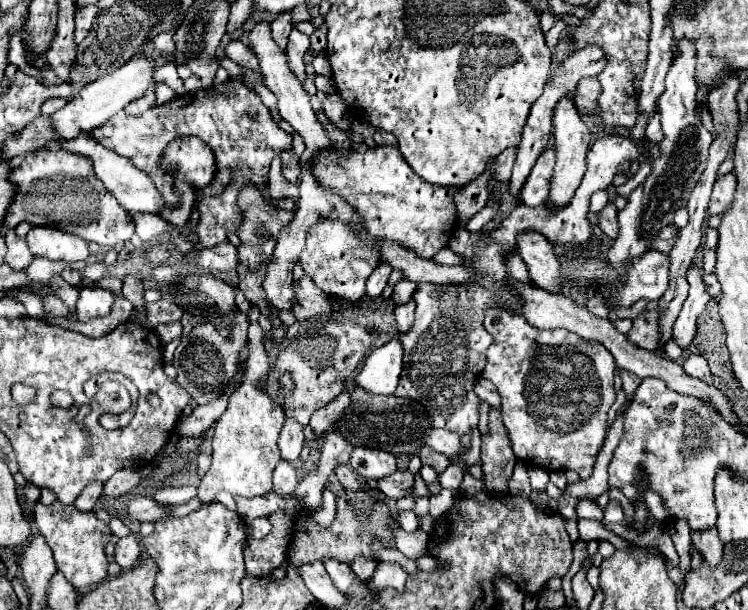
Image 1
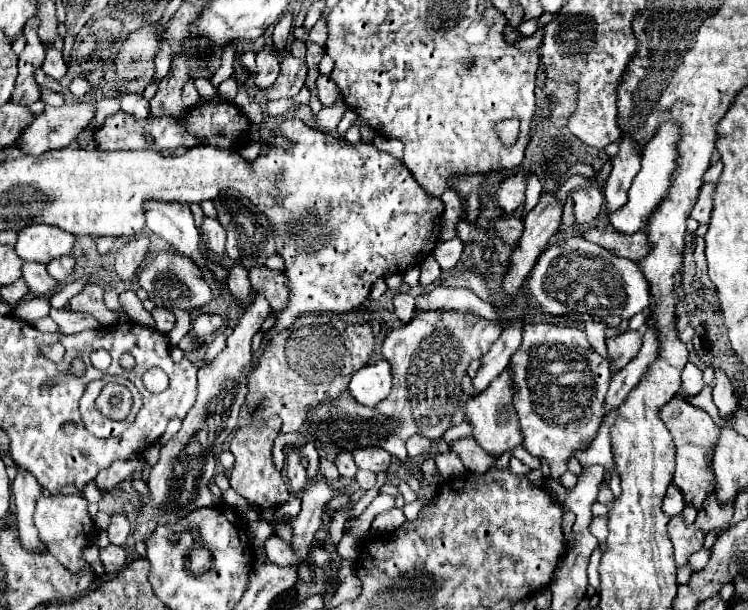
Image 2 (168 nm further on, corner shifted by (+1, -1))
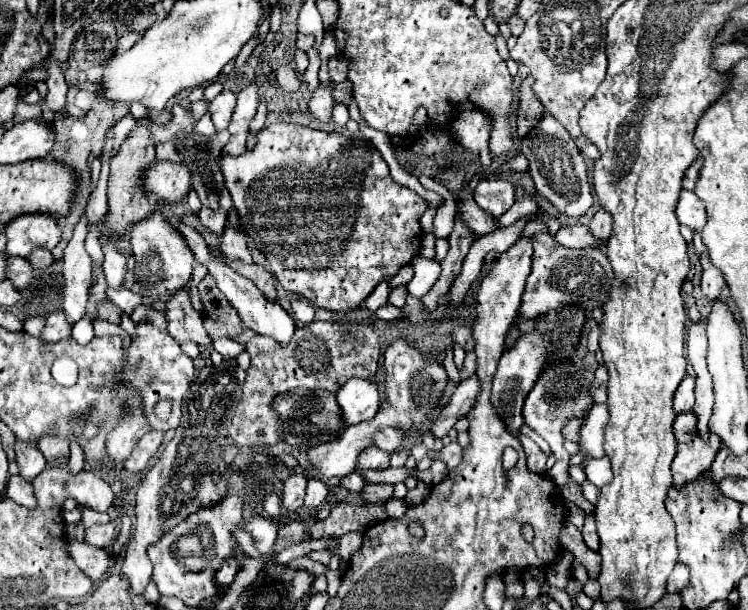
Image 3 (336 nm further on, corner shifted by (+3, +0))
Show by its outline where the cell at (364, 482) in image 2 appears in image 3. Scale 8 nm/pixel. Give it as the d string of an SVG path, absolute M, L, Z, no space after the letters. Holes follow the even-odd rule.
M351 472L349 476L341 478L339 486L345 488L345 490L349 490L349 492L361 492L361 488L363 488L363 476L359 472Z

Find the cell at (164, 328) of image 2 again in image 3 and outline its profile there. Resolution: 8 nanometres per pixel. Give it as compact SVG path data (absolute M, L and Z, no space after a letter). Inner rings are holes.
M189 288L179 290L177 294L171 294L167 300L167 330L169 334L177 340L193 340L199 346L209 346L213 340L203 328L203 318L201 312L197 312L191 306L191 296Z

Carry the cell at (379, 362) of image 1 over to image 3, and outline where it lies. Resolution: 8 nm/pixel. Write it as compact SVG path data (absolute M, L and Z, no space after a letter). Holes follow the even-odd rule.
M351 378L341 388L341 392L337 392L337 404L341 410L343 426L371 420L381 406L377 384L363 378Z

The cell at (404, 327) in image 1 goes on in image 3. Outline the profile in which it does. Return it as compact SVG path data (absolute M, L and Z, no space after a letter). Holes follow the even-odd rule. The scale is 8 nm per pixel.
M395 286L395 288L391 288L389 304L397 306L397 308L403 308L405 306L405 298L407 298L407 286Z

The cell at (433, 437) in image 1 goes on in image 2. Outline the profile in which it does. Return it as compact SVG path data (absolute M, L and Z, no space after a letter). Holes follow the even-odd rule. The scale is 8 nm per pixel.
M411 435L411 437L407 439L407 453L409 453L409 457L425 455L425 453L431 451L431 445L433 445L431 439L427 439L427 437L423 437L423 435Z

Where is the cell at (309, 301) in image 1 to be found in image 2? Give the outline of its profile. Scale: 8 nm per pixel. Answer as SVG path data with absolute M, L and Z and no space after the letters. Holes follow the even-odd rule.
M253 267L249 271L249 277L251 277L253 289L263 293L269 299L275 313L287 307L291 289L287 287L287 277L283 271L271 271L267 267Z

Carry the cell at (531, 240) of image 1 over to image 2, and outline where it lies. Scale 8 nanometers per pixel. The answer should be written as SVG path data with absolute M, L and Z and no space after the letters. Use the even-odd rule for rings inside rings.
M501 217L493 221L497 237L501 237L509 245L517 245L523 235L523 221L519 217Z

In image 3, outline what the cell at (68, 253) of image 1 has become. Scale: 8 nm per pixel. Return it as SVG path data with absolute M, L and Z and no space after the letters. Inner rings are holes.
M25 214L21 218L13 218L13 222L5 226L5 236L7 236L7 254L27 258L39 246L53 250L61 240L61 228L57 226L57 220L49 214Z

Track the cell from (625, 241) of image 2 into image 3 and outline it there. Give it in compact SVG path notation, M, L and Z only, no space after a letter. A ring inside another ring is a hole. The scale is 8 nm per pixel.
M583 224L561 228L555 234L555 240L557 240L557 244L561 244L565 248L585 248L585 246L591 246L595 242L589 228L583 226Z

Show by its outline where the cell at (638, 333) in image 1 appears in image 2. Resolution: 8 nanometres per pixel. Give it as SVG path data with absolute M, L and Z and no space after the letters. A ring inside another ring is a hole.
M627 331L623 335L607 339L607 351L611 355L611 372L614 375L619 372L632 358L634 358L642 346L641 331Z

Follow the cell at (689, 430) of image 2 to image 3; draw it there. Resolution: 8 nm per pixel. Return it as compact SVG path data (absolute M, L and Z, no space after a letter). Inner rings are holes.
M683 412L683 414L679 414L679 416L675 418L675 424L673 424L677 442L689 442L695 426L697 426L697 416L695 416L695 412Z

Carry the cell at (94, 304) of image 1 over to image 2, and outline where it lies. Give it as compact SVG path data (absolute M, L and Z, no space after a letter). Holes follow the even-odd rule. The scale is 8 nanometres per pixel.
M51 309L51 319L59 325L63 335L73 335L73 333L81 333L87 329L99 329L99 321L89 315L89 313L75 313L69 309Z

